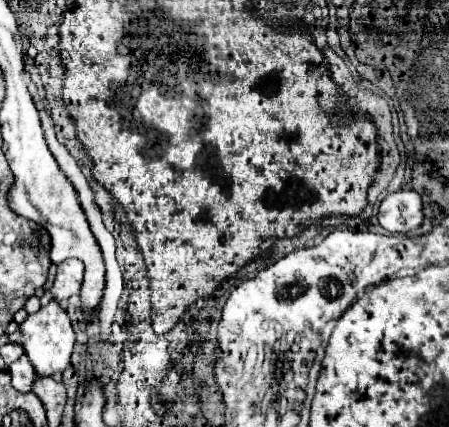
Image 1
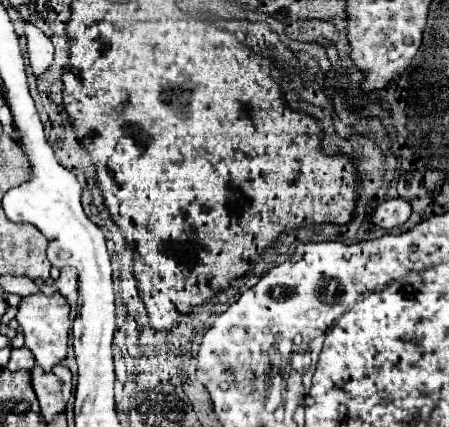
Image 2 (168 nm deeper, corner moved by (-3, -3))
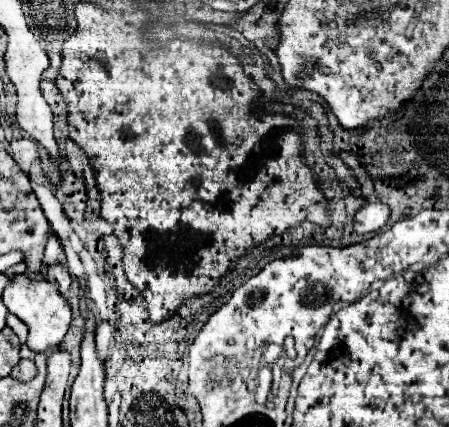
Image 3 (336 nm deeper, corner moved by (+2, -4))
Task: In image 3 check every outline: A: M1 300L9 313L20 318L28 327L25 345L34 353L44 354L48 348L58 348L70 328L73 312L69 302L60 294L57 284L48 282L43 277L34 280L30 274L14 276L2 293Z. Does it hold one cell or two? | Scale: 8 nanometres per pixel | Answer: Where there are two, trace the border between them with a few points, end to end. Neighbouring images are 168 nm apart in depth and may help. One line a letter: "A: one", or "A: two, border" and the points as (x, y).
A: one

